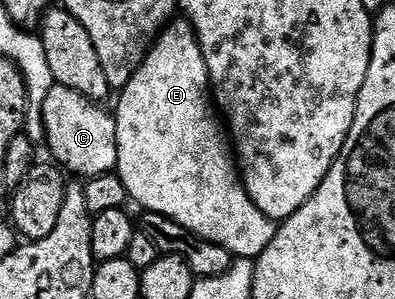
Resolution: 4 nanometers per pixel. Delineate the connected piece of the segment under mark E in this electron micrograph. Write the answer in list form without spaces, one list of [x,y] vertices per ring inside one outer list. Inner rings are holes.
[[[178,17],[167,22],[154,40],[140,69],[136,69],[119,95],[122,96],[118,99],[118,111],[113,112],[118,142],[116,173],[124,181],[127,196],[133,202],[135,199],[142,209],[175,219],[184,225],[186,231],[228,249],[231,255],[239,259],[257,260],[264,249],[268,249],[276,223],[260,213],[260,209],[256,209],[248,197],[242,185],[231,140],[224,134],[219,116],[213,110],[206,111],[206,106],[212,103],[210,74],[198,44],[198,35],[189,19]]]

